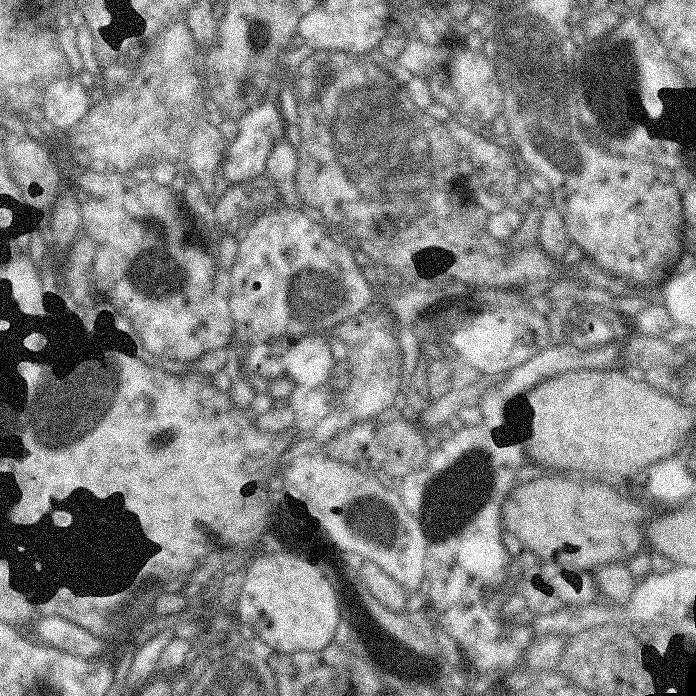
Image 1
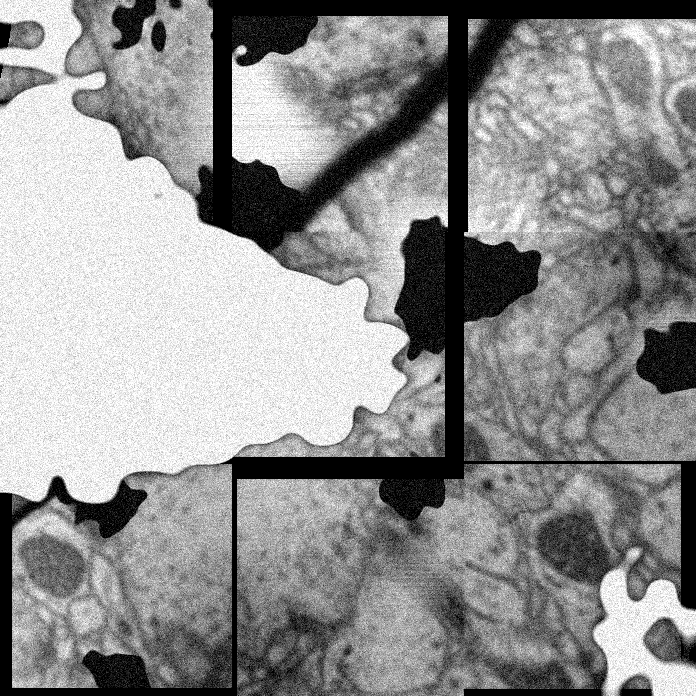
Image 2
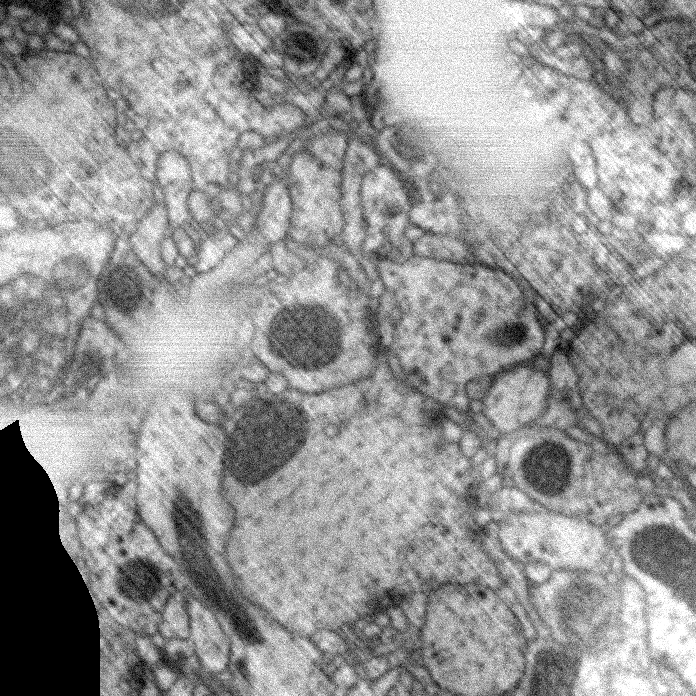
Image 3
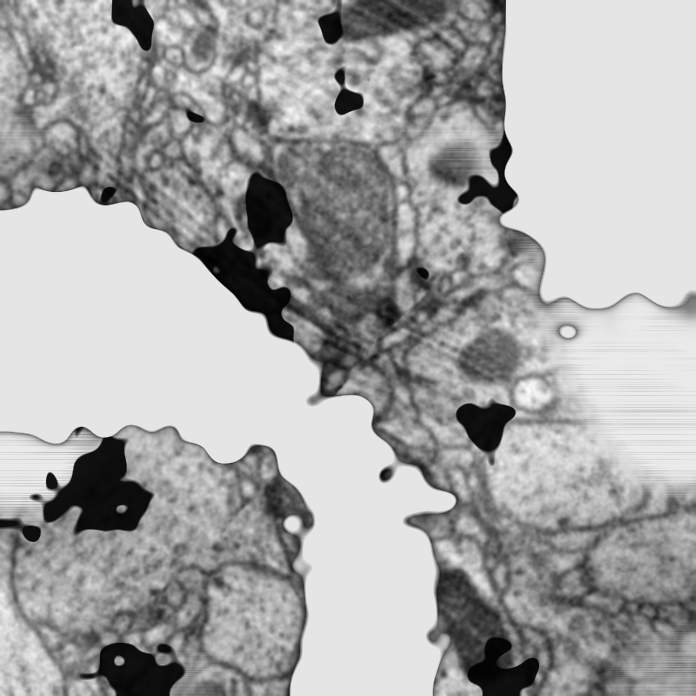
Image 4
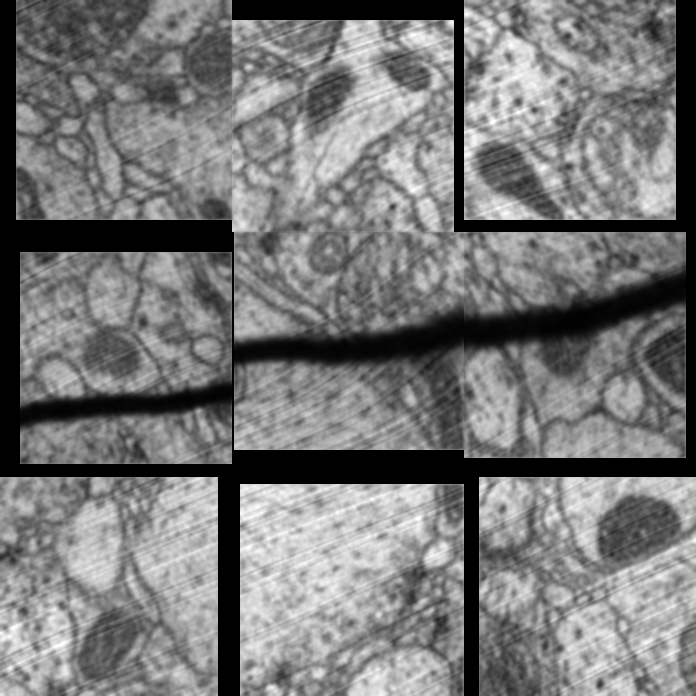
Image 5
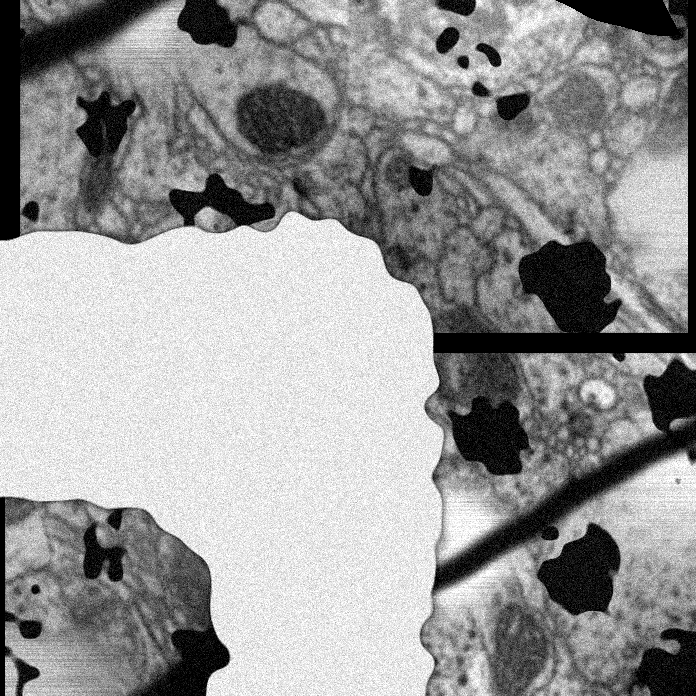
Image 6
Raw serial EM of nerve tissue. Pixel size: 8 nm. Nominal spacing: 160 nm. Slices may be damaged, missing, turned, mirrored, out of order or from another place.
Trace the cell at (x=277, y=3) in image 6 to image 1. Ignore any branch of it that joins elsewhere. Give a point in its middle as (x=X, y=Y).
(x=493, y=342)

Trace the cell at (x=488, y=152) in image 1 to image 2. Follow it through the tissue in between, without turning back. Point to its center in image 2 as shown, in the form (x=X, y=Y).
(x=590, y=191)

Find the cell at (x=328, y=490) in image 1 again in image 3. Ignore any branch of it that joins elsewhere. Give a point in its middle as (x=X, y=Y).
(x=563, y=543)

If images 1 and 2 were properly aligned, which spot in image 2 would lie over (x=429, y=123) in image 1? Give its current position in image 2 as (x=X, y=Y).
(x=518, y=140)

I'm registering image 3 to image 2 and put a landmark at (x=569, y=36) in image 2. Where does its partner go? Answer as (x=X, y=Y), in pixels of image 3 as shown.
(x=553, y=58)

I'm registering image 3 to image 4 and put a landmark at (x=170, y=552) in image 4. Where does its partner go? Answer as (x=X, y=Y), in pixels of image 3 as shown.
(x=409, y=540)

